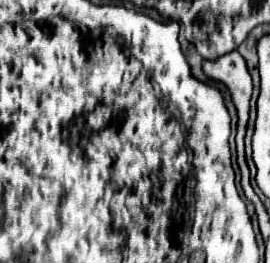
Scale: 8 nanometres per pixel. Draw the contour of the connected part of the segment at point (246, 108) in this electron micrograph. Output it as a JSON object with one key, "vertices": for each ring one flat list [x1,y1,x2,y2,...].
{"vertices":[[238,51,226,53,216,61,204,61,202,65,204,75,210,79,216,79,224,83,230,93,232,101,238,109,238,133,236,133,236,149,238,149,238,167,240,167,240,185,242,189,252,187,250,185,250,169,246,165,244,157,244,137,246,137,246,127,248,127,248,117,250,117,250,99,252,99,252,77,248,73,246,61]]}

